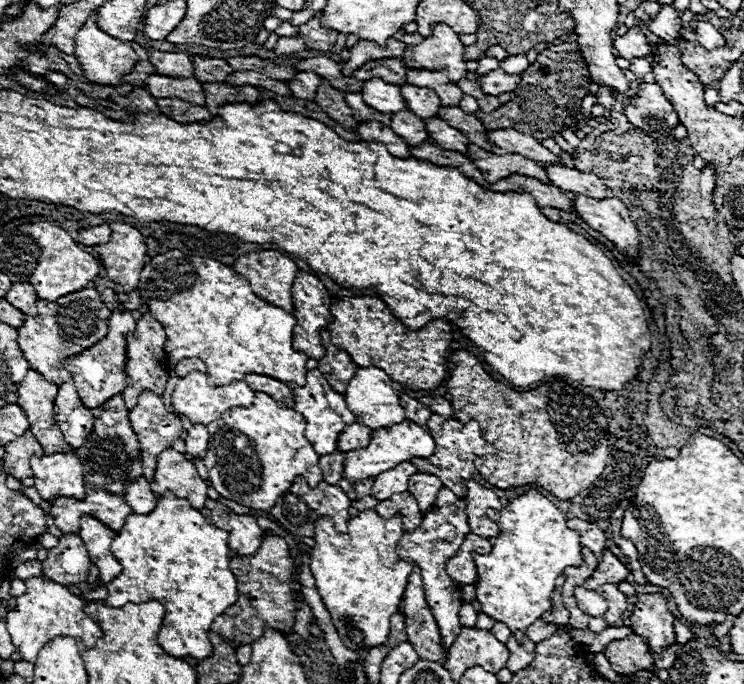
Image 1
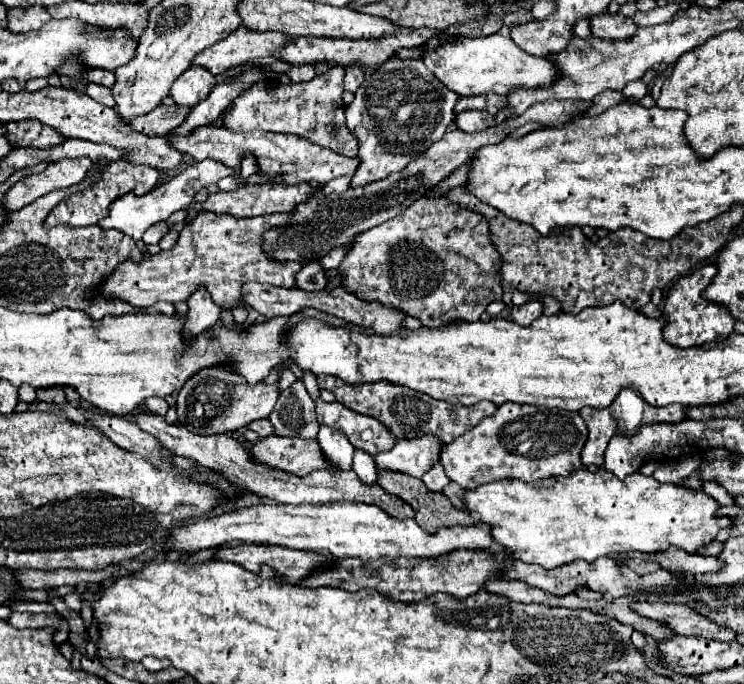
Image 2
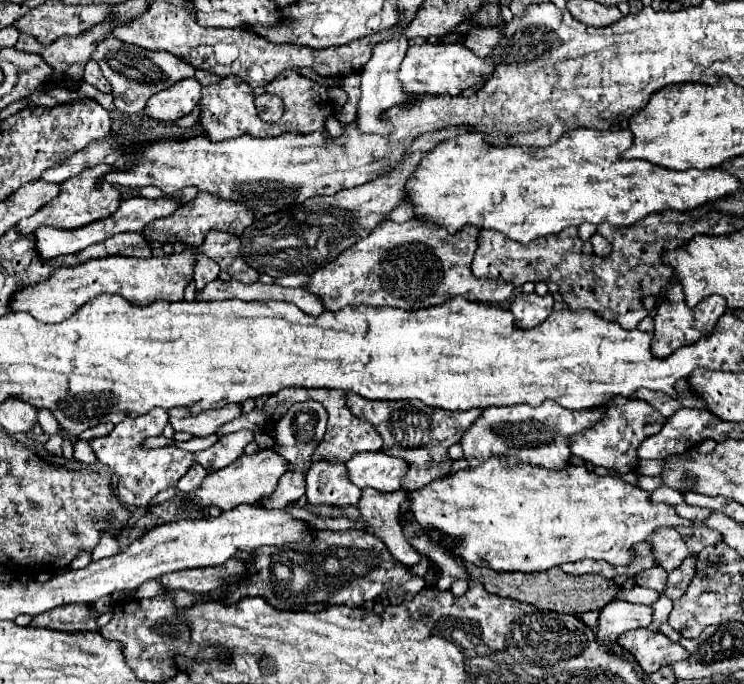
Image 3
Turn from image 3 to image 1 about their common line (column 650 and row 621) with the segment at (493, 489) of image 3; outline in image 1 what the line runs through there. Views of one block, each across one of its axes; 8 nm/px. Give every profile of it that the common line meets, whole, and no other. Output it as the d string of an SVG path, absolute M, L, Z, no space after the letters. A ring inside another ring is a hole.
M536 490L512 498L502 510L488 510L488 518L498 524L500 534L490 554L476 554L476 598L484 614L504 622L516 640L522 640L526 628L552 610L550 594L554 580L566 566L582 564L580 536L566 526L564 514Z

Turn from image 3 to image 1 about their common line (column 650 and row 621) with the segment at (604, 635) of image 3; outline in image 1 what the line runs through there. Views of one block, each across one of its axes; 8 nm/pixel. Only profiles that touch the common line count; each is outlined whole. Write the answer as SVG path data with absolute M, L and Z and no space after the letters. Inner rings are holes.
M604 584L604 588L600 588L600 594L602 594L602 596L606 598L606 602L608 602L608 610L606 610L606 614L604 614L604 620L606 620L610 626L622 626L620 616L622 616L624 610L628 608L626 594L622 594L616 584Z

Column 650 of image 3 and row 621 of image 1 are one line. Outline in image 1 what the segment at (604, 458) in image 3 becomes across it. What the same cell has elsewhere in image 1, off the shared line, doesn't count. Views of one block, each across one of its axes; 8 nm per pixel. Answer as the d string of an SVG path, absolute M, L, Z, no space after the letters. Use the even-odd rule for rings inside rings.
M413 565L412 574L408 578L404 604L400 604L400 610L406 616L408 642L416 646L420 660L436 660L444 664L446 654L442 652L436 620L426 604L421 570L417 565Z

